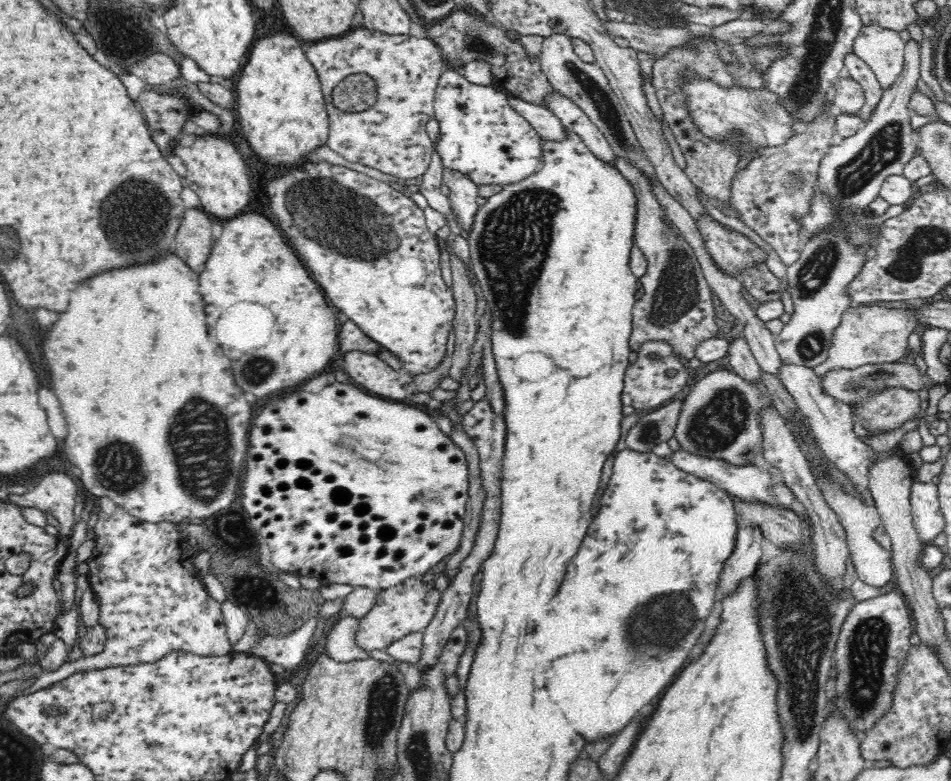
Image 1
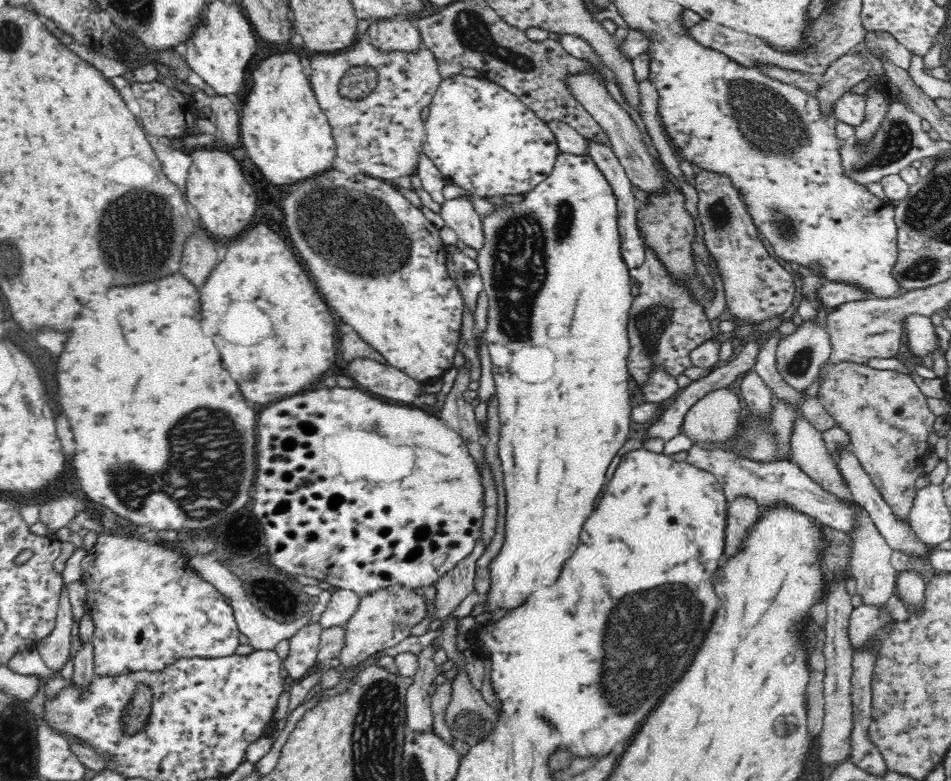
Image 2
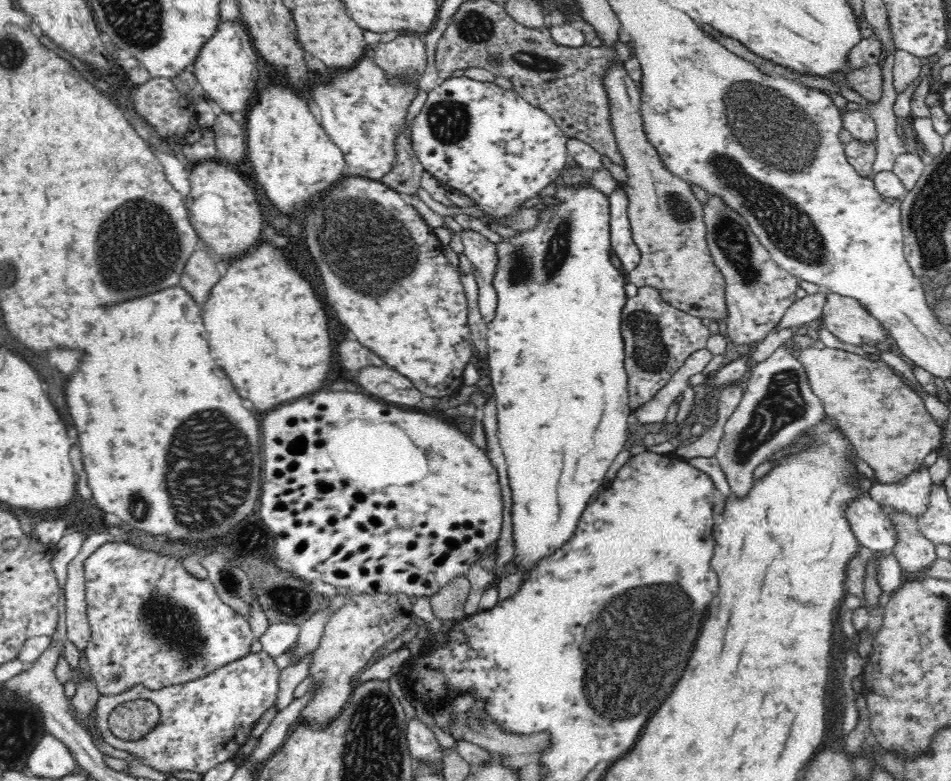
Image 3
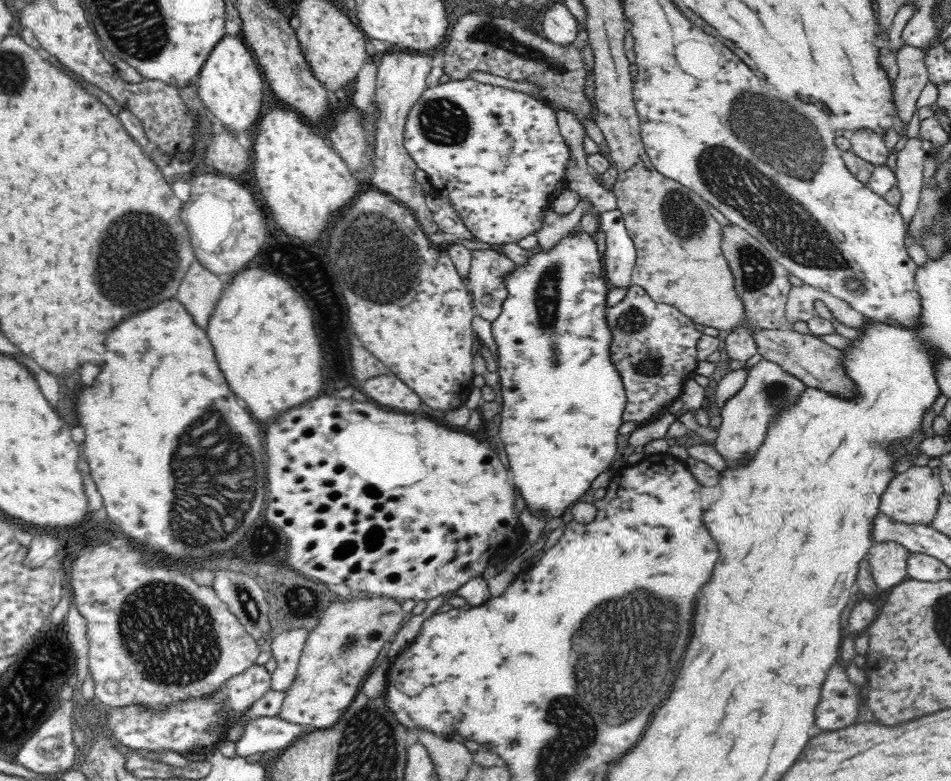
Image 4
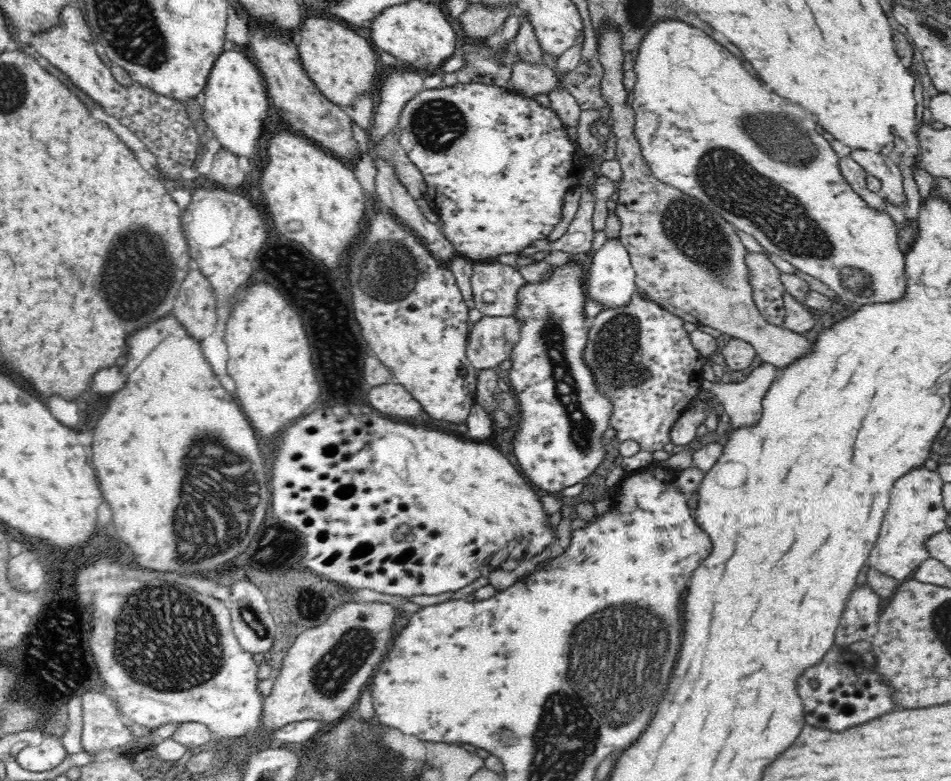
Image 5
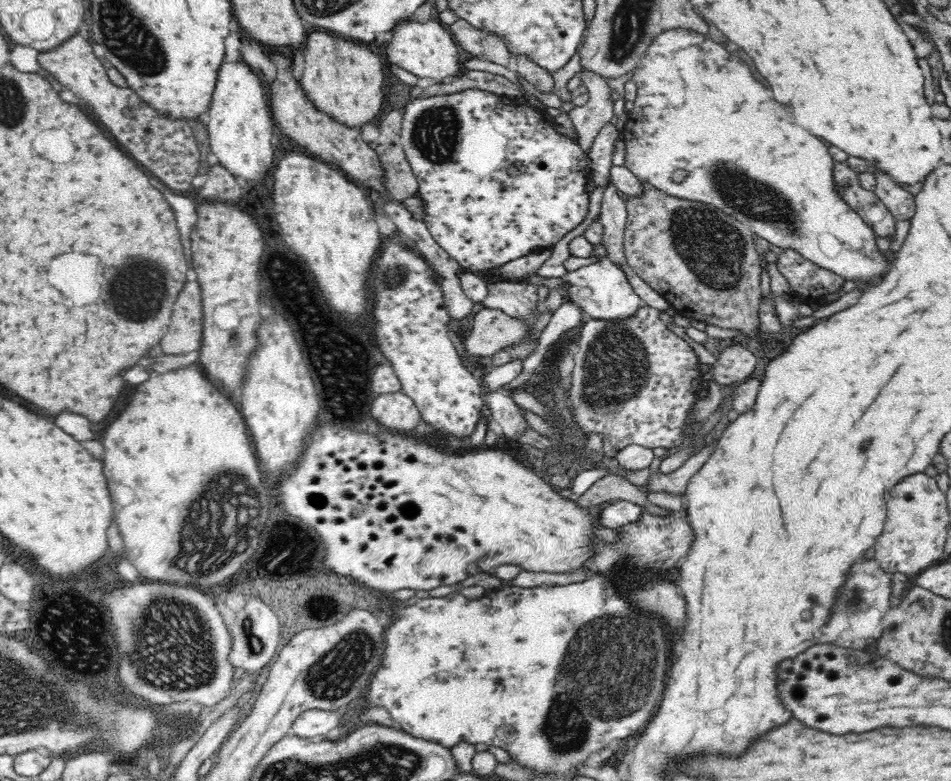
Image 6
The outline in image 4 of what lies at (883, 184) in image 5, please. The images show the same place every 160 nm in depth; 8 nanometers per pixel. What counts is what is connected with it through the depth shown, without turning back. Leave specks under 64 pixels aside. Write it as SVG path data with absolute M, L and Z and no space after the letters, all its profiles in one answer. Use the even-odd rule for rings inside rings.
M854 131L847 135L856 156L872 163L875 167L885 165L888 149L884 138L870 131Z

